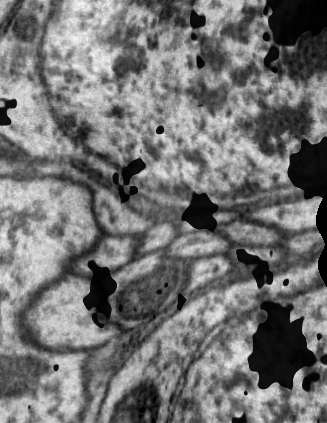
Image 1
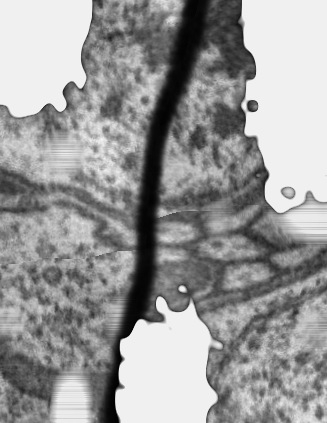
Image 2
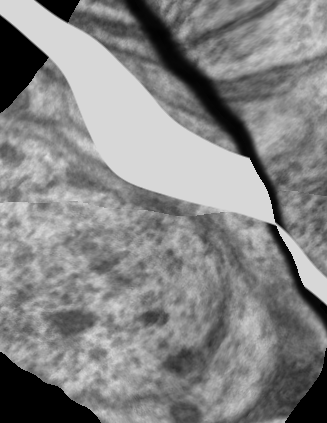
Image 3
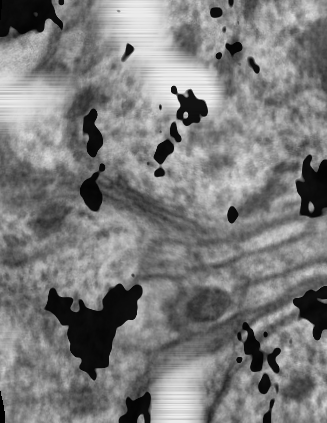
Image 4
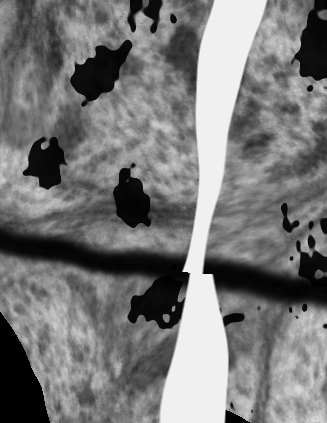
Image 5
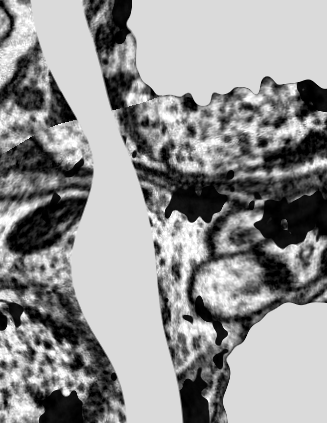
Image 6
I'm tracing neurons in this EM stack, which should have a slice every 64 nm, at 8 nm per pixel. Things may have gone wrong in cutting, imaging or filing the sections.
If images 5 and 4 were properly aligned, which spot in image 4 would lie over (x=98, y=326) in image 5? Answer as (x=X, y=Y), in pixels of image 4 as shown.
(x=53, y=343)

